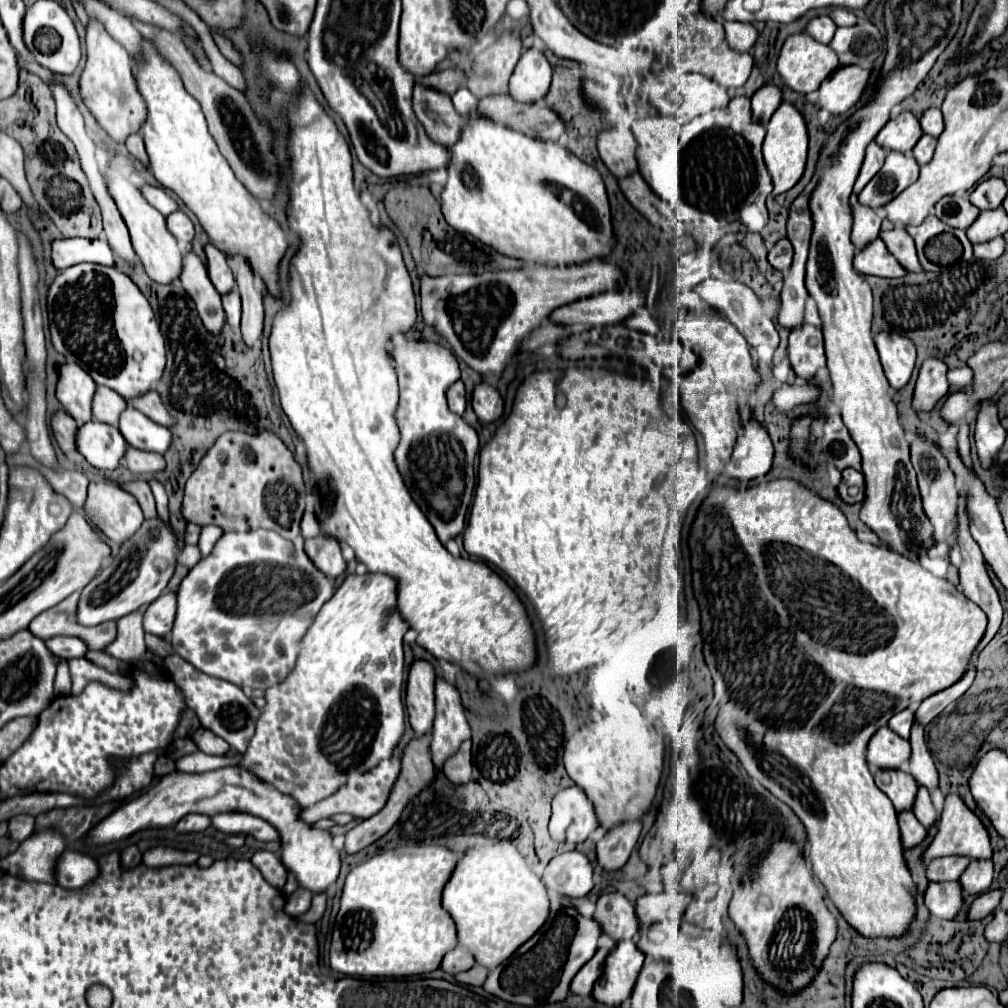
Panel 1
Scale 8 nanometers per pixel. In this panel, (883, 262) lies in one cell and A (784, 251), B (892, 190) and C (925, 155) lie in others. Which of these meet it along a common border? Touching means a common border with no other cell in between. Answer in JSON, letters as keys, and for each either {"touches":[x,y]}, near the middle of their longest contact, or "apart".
{"A":"apart","B":"apart","C":"apart"}

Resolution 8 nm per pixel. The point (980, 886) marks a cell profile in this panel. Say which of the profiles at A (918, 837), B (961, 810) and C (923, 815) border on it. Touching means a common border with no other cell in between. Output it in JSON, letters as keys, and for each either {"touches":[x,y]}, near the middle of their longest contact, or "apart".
{"A":"apart","B":{"touches":[981,859]},"C":"apart"}

